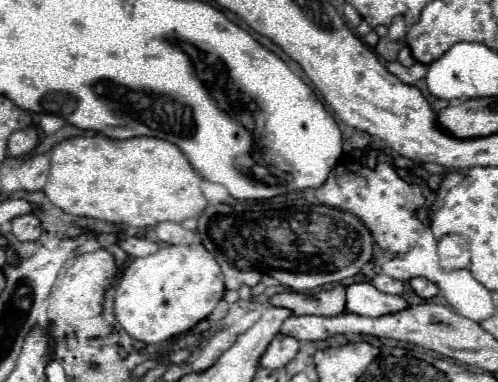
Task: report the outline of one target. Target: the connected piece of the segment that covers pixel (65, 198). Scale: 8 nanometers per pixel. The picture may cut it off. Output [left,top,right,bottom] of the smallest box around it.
[44,137,208,227]

